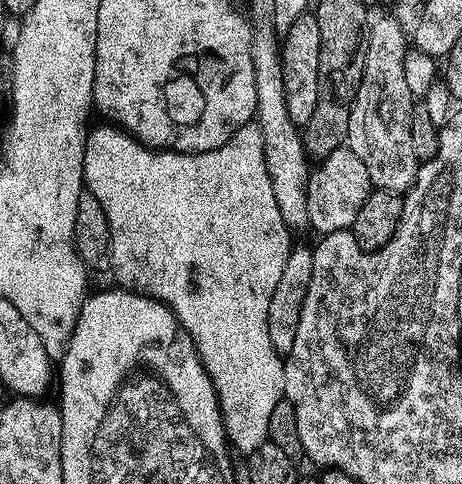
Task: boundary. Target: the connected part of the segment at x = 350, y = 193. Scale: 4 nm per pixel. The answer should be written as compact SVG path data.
M343 147L332 151L311 168L310 177L307 179L306 203L309 228L315 229L315 234L318 235L335 233L341 229L353 230L356 215L360 215L360 207L364 207L371 192L368 171L364 171L364 163L356 159L351 149Z

